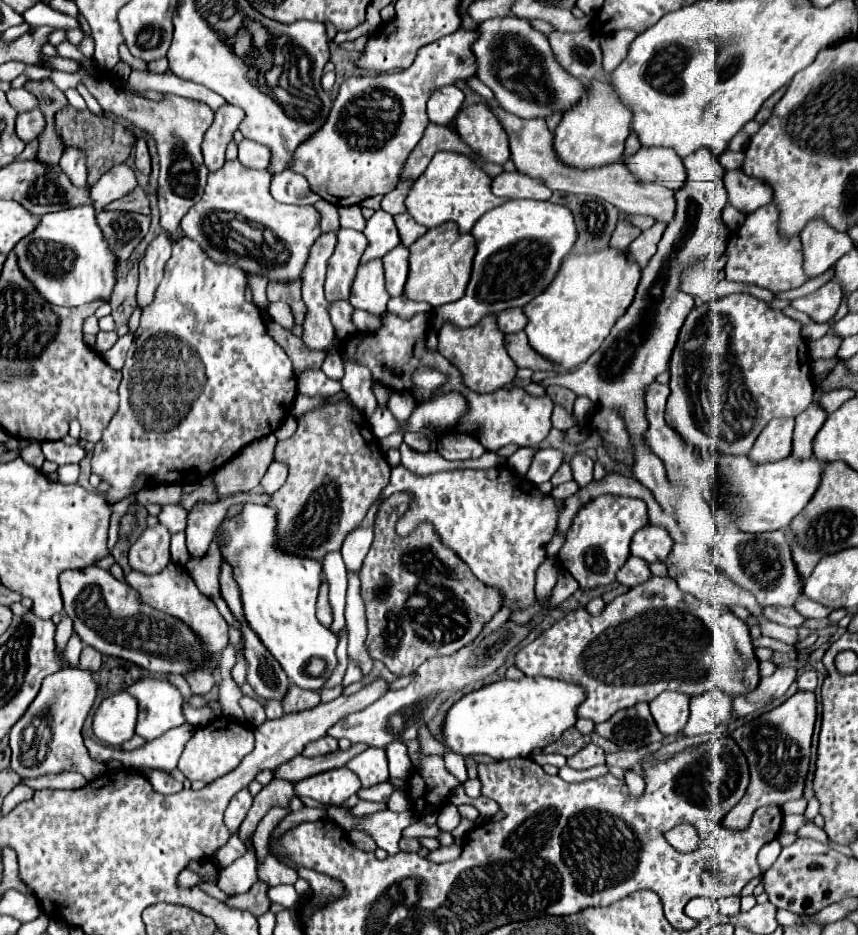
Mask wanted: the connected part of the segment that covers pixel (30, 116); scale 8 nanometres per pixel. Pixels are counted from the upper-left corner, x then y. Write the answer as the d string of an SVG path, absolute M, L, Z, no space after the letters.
M32 109L32 111L26 111L26 113L20 113L16 117L16 135L28 143L32 139L36 139L44 129L44 117L38 109Z

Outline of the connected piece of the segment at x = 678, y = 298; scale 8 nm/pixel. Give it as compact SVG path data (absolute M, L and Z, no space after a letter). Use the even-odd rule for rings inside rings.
M696 149L688 157L682 159L686 167L686 183L674 191L676 197L676 221L668 225L668 229L662 235L662 241L658 243L656 255L650 259L648 267L642 271L640 283L636 287L636 297L628 311L616 321L612 327L612 333L602 341L600 349L588 357L580 367L560 373L554 379L546 381L546 385L562 385L576 395L588 397L600 407L616 411L624 423L626 431L630 435L630 445L634 449L634 467L632 475L646 485L656 501L662 505L666 513L672 511L674 505L674 489L670 487L666 479L666 469L660 457L648 449L644 435L648 431L648 419L646 419L646 401L644 393L648 385L656 381L656 377L664 371L668 371L668 363L680 333L680 327L686 319L686 315L694 307L694 299L680 291L680 271L682 267L696 257L708 255L708 253L724 253L726 249L726 225L722 223L722 209L726 207L726 189L722 183L722 177L726 169L718 163L718 157L714 157L708 149Z

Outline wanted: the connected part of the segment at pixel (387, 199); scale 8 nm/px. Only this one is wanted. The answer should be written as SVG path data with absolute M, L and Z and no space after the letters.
M410 181L406 183L400 183L394 191L390 191L388 195L384 195L384 199L382 199L382 209L384 211L388 211L390 215L398 215L398 213L404 213L406 211L406 207L404 207L404 199L406 199L406 195L408 195L408 189L410 189Z

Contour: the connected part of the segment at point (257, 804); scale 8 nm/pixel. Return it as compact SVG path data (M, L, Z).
M272 779L253 798L253 804L240 826L240 839L246 843L252 836L260 820L274 806L290 807L290 798L295 795L294 786L288 781Z

